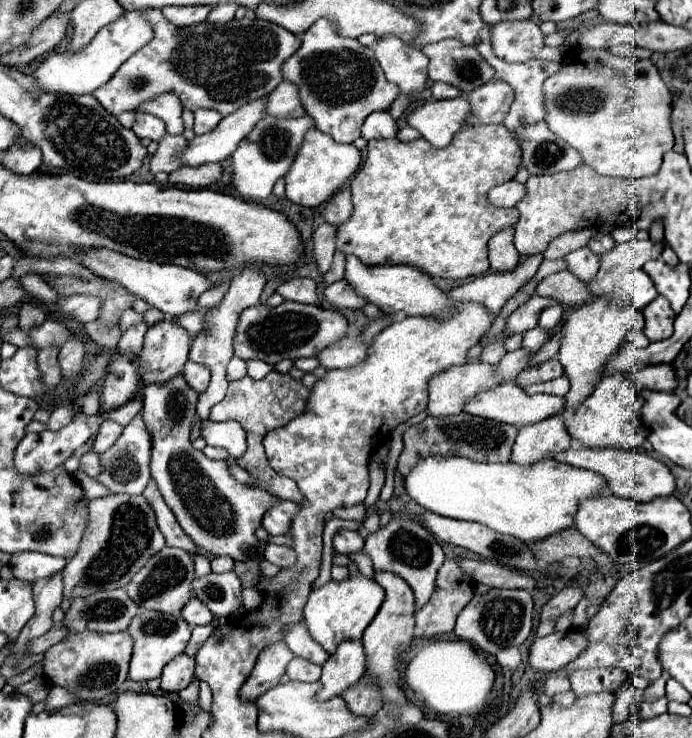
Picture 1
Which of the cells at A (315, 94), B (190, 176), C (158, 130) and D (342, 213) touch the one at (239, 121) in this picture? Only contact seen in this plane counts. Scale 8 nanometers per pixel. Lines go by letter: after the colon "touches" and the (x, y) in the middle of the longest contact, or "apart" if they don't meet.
A: apart
B: touches (201, 164)
C: apart
D: apart

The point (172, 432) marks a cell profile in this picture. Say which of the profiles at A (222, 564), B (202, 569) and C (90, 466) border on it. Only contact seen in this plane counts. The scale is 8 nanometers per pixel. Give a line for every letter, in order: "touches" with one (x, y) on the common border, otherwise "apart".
A: touches (224, 556)
B: touches (205, 554)
C: apart

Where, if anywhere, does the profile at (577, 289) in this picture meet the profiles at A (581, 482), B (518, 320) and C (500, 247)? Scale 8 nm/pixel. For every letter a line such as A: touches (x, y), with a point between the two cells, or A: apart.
A: apart
B: touches (547, 296)
C: apart

